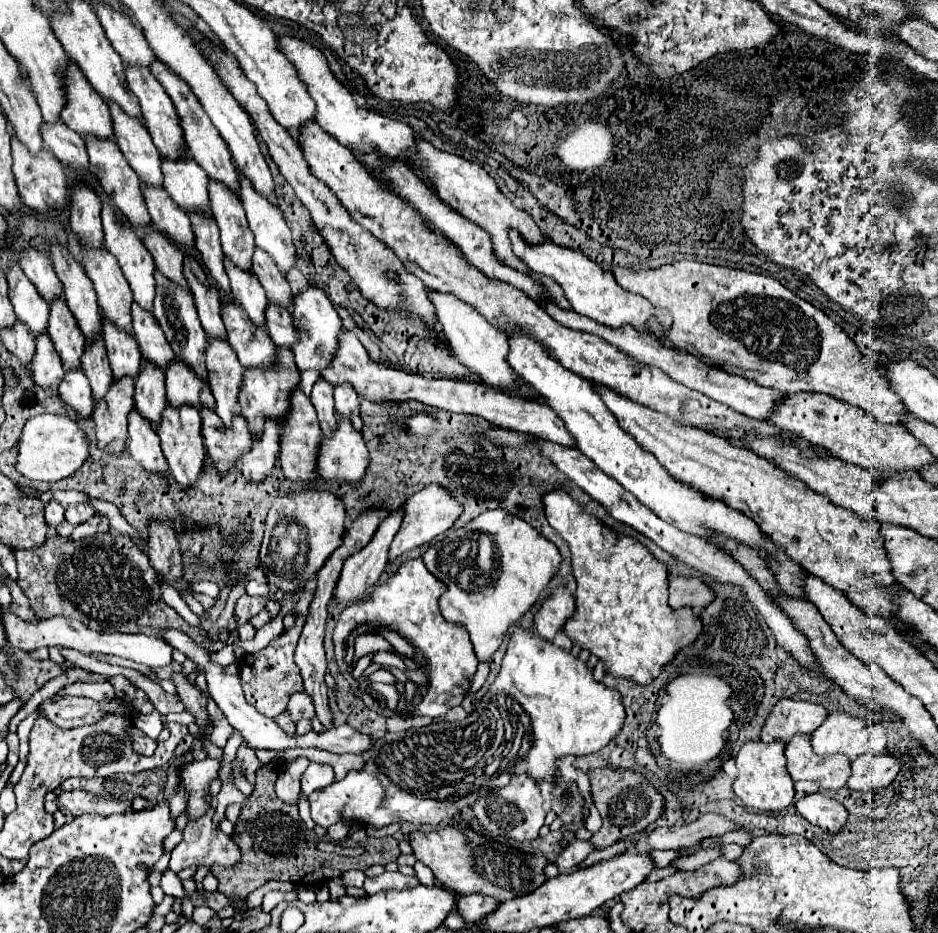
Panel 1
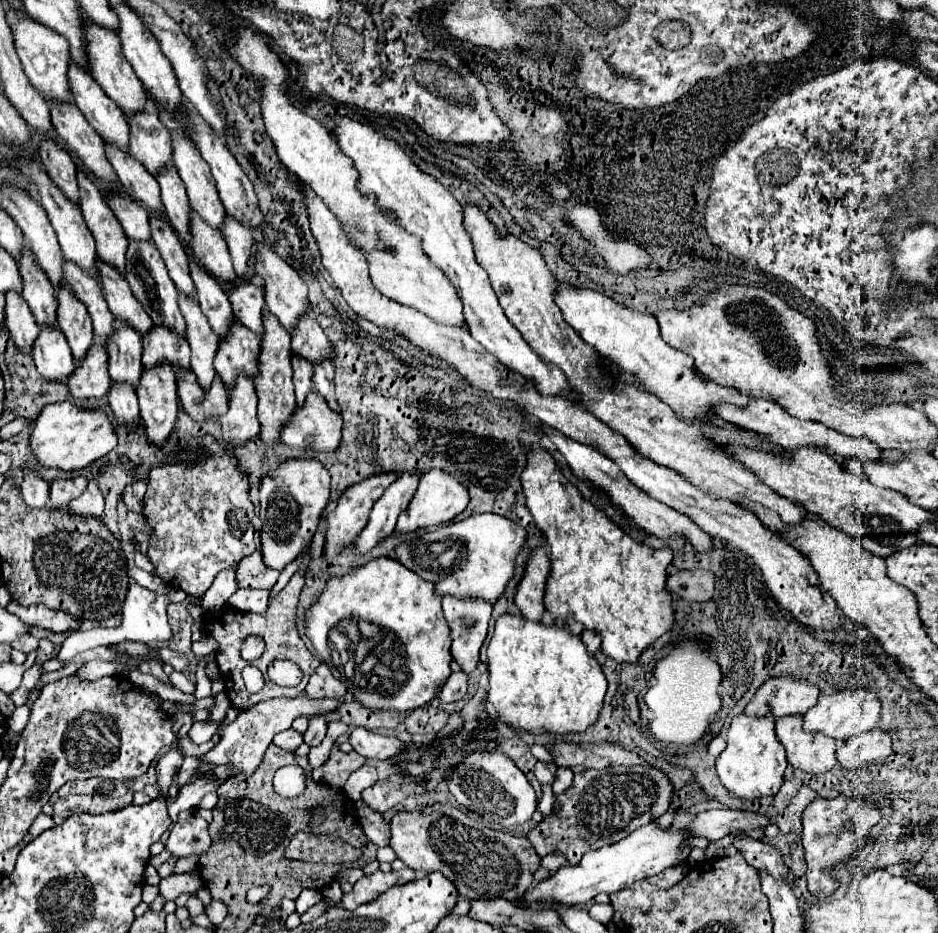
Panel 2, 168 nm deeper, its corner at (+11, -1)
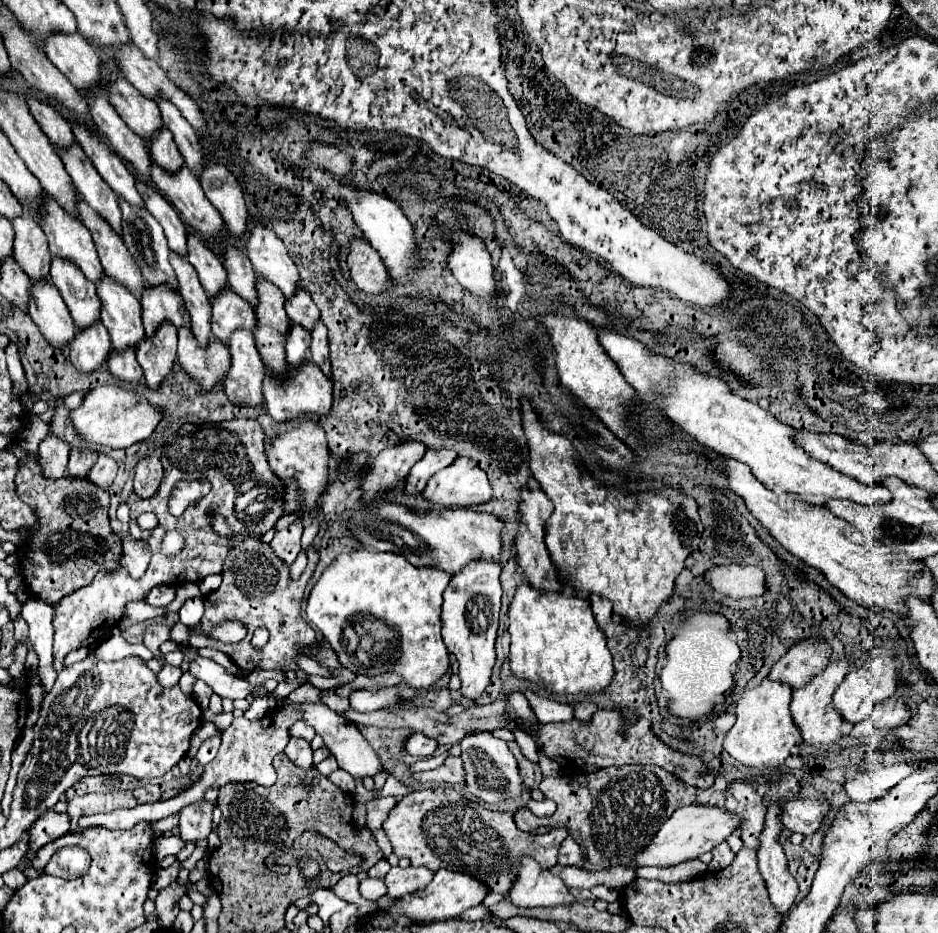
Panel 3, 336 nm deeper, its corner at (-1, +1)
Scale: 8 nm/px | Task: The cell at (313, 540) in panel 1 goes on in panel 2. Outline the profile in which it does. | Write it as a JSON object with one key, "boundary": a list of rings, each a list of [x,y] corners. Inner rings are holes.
{"boundary":[[[292,459],[270,471],[260,485],[260,511],[262,521],[260,541],[266,567],[282,571],[290,561],[304,555],[320,525],[320,515],[330,501],[330,475],[322,463],[310,459]]]}

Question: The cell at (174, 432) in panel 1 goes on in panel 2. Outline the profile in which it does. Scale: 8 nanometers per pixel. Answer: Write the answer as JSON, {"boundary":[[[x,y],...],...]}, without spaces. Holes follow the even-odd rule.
{"boundary":[[[160,365],[142,373],[136,389],[140,401],[140,417],[144,421],[150,443],[162,451],[174,433],[180,403],[176,393],[176,375],[170,365]]]}

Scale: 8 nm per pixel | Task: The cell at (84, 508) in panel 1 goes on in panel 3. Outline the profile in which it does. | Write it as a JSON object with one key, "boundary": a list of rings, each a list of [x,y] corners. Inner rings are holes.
{"boundary":[[[72,447],[72,449],[70,449],[68,475],[72,475],[72,477],[86,477],[86,475],[90,473],[90,469],[94,467],[96,459],[98,459],[98,453],[96,453],[96,451]]]}

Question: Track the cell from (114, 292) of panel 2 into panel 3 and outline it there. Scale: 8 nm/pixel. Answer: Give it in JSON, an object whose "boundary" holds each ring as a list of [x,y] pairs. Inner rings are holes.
{"boundary":[[[78,197],[78,205],[80,219],[92,233],[104,273],[128,287],[136,297],[140,297],[146,283],[142,281],[142,273],[138,265],[134,265],[134,259],[130,257],[122,237],[114,233],[114,229],[110,229],[110,225],[106,225],[106,221],[98,213],[94,213],[94,209],[90,209],[90,205],[86,205],[82,197]]]}

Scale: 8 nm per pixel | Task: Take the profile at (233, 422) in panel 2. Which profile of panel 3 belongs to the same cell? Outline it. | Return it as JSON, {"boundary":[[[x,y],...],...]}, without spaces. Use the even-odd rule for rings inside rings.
{"boundary":[[[236,329],[230,337],[228,349],[230,369],[224,377],[228,399],[242,405],[260,405],[264,401],[262,379],[266,375],[266,367],[256,349],[252,331]]]}

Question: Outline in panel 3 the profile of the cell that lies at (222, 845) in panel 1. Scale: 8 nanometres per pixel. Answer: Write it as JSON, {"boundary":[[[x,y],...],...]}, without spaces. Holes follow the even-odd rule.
{"boundary":[[[202,799],[202,801],[194,801],[186,807],[180,809],[180,839],[184,841],[198,841],[198,839],[206,839],[208,833],[212,831],[212,809],[214,803]]]}

